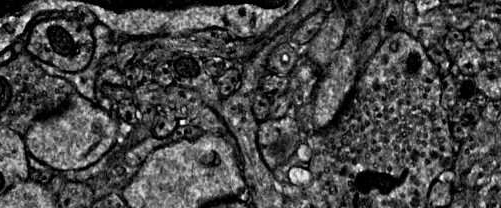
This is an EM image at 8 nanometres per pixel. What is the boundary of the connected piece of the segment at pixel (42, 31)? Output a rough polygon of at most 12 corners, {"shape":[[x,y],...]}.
{"shape":[[75,19],[34,25],[25,51],[61,71],[88,66],[92,28]]}

